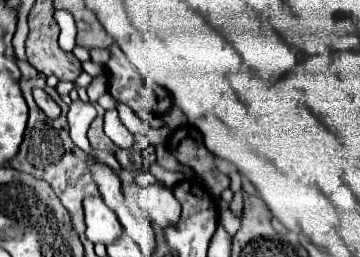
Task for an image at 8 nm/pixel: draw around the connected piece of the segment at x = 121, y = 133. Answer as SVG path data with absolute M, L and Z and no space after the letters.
M108 110L104 114L104 132L120 148L132 148L134 144L134 134L128 132L128 128L120 122L118 110Z

